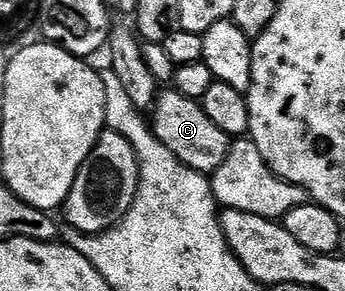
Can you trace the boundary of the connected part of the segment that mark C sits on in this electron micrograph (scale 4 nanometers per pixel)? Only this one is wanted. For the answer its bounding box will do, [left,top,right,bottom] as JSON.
[150,88,230,175]

